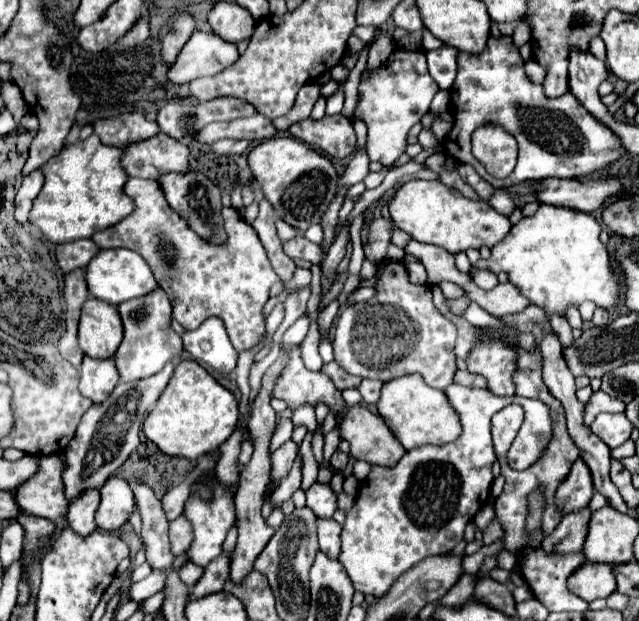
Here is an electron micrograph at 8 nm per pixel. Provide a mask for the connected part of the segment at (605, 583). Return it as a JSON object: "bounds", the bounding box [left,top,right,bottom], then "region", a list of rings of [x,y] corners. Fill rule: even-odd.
{"bounds":[568,562,616,602],"region":[[[584,562],[584,568],[578,568],[572,574],[572,578],[568,578],[568,590],[586,602],[592,602],[596,598],[606,598],[616,590],[612,566]]]}

